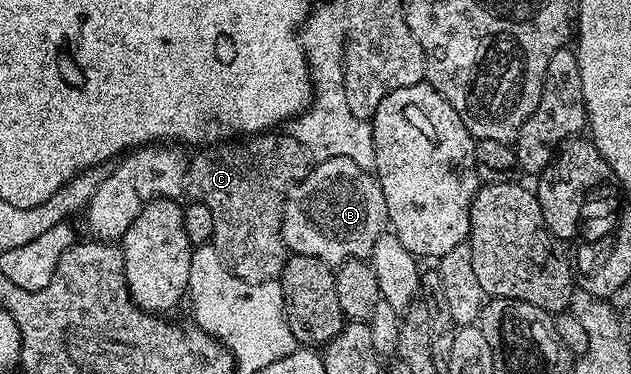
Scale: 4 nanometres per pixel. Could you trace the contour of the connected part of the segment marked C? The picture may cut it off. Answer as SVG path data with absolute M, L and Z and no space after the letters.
M261 133L243 141L209 146L191 156L188 170L184 173L184 195L189 200L206 205L206 209L210 209L210 217L214 217L214 233L210 243L220 252L234 278L252 284L279 280L284 262L290 254L280 235L284 201L293 186L304 179L310 170L310 156L305 147L290 133L276 134L280 133Z

